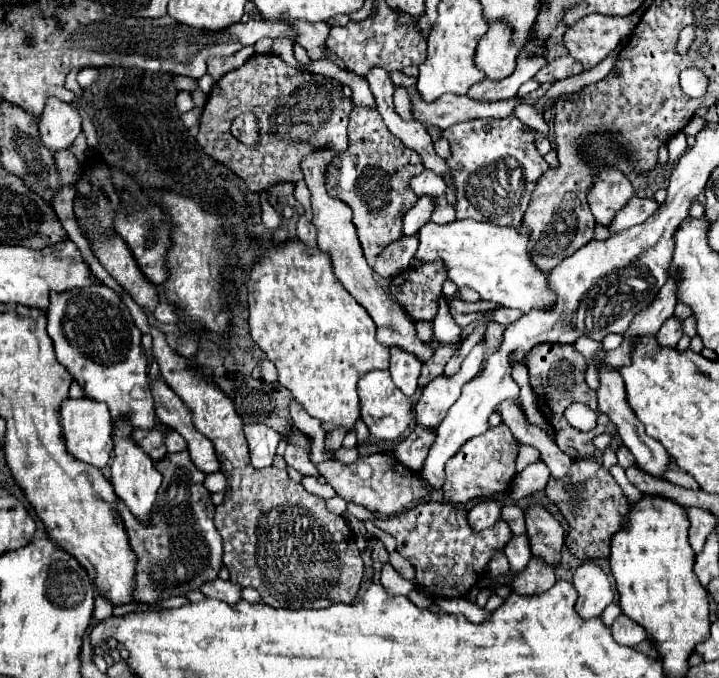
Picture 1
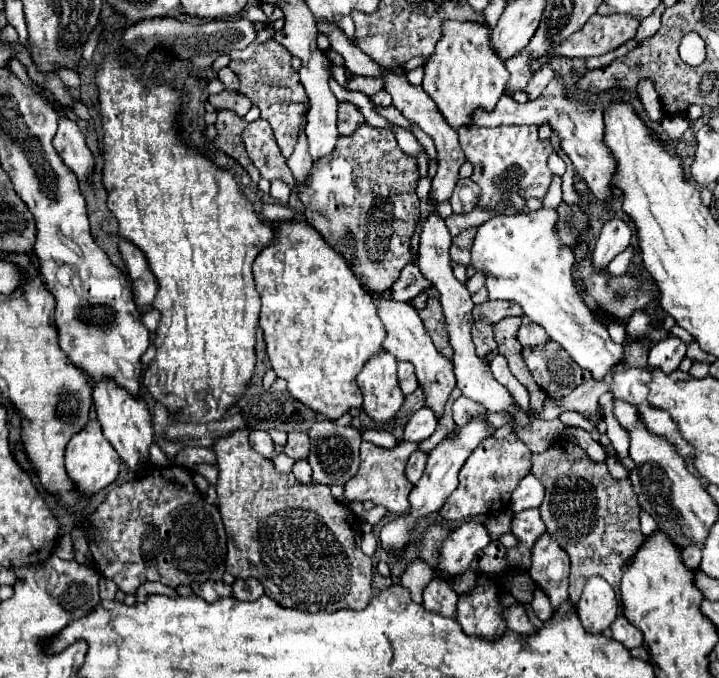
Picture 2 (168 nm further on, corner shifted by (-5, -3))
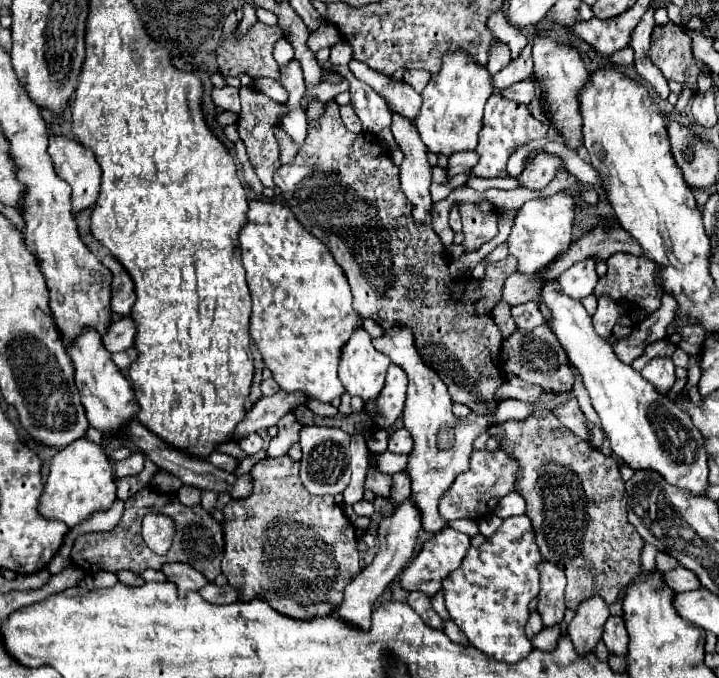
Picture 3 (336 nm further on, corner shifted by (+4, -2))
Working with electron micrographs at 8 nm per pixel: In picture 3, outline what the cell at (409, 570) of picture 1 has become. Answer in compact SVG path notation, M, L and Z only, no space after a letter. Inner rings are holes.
M444 621L444 633L454 641L454 643L462 643L462 645L470 645L466 635L462 635L462 631L452 623L452 621Z

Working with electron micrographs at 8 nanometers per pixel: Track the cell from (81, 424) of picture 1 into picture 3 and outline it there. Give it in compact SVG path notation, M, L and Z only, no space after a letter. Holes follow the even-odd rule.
M84 437L76 439L74 443L70 443L68 447L60 449L54 455L50 463L50 475L42 493L42 503L38 509L48 519L58 519L64 521L68 527L74 527L80 521L84 521L90 513L98 509L108 509L114 499L116 499L116 487L104 447Z

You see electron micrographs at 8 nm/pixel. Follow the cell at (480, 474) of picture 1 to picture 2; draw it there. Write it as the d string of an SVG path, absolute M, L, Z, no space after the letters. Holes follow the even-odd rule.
M509 434L505 440L487 438L473 450L473 454L463 464L459 472L459 486L447 498L439 514L445 520L457 522L481 514L499 512L509 504L511 492L517 488L521 478L525 478L529 472L531 472L531 450L515 434Z

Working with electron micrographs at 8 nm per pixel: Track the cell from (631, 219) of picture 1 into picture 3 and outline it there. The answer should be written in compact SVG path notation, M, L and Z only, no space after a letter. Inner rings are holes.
M582 259L574 263L574 267L566 269L560 277L558 283L562 287L562 293L570 295L572 299L584 299L590 295L598 283L596 275L596 261L594 259Z

